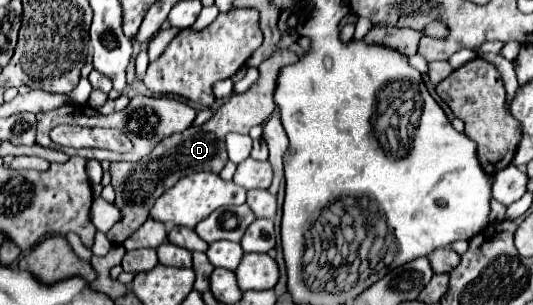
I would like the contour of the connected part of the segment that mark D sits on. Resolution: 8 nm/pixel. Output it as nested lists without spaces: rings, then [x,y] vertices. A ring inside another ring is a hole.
[[[288,49],[274,51],[268,59],[260,63],[258,81],[246,93],[230,95],[230,99],[220,105],[220,109],[214,113],[214,117],[208,123],[204,123],[202,127],[192,125],[178,135],[166,137],[140,163],[112,163],[110,175],[112,175],[112,187],[116,189],[114,203],[122,211],[122,219],[108,231],[108,239],[112,243],[124,243],[148,219],[148,211],[154,205],[154,201],[166,189],[170,189],[180,177],[200,171],[220,173],[228,163],[224,135],[230,131],[246,135],[254,125],[262,125],[272,115],[272,111],[276,109],[276,103],[272,101],[272,93],[276,89],[276,73],[280,71],[280,67],[294,63],[296,59],[298,59],[296,53],[290,53]]]

